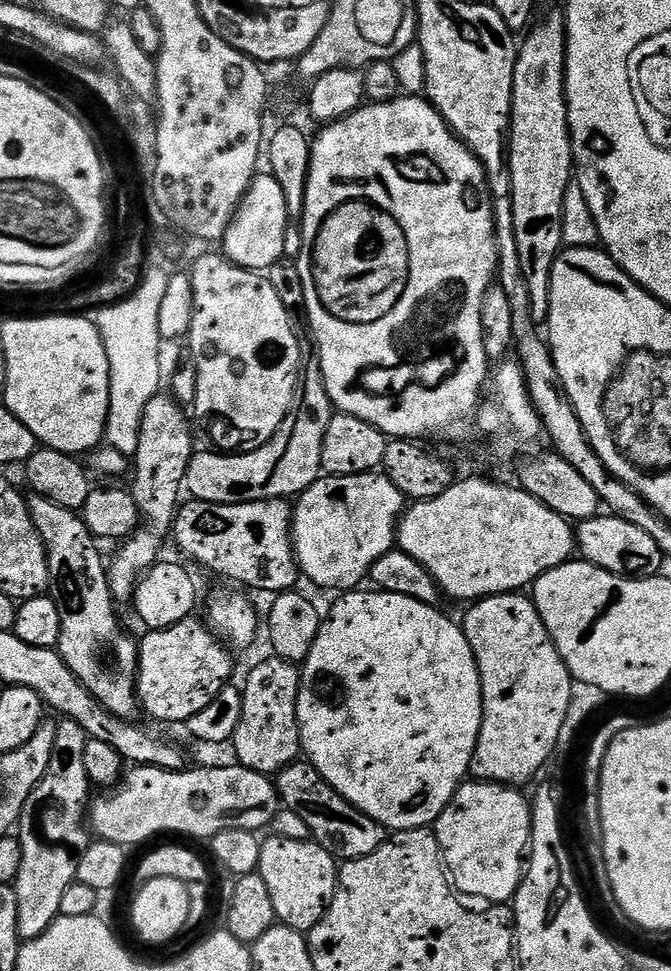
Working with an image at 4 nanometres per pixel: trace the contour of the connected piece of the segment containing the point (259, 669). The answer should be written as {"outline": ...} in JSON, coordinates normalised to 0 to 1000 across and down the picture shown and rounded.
{"outline":[[[410,674],[401,677],[379,685],[361,703],[361,739],[355,752],[349,752],[343,770],[352,773],[349,783],[358,790],[405,801],[426,789],[443,786],[450,779],[441,734],[449,689]]]}

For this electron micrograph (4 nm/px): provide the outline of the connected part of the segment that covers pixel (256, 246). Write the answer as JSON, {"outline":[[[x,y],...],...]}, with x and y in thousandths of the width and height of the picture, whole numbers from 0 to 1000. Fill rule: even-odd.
{"outline":[[[383,180],[377,185],[373,196],[364,201],[362,208],[355,212],[343,233],[337,237],[331,248],[332,263],[343,271],[352,272],[356,276],[370,276],[374,280],[392,281],[395,278],[407,276],[425,267],[423,254],[429,251],[429,202],[423,199],[423,194],[417,191],[417,185],[411,181]]]}

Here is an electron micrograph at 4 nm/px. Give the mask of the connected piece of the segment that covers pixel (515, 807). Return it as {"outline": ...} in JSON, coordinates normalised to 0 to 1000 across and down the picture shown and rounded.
{"outline":[[[703,803],[686,808],[677,822],[659,834],[647,856],[662,883],[662,892],[687,924],[729,927],[733,933],[751,933],[768,924],[784,893],[784,878],[793,864],[793,829],[776,813],[754,807],[733,807],[729,803]]]}

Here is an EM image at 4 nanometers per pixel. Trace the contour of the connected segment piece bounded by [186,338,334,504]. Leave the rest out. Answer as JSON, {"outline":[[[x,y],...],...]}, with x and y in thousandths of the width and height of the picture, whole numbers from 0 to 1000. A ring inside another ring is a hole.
{"outline":[[[453,348],[447,351],[447,365],[453,372],[447,390],[441,396],[441,405],[435,411],[435,421],[426,426],[420,439],[405,448],[405,453],[396,455],[377,465],[356,468],[329,468],[322,463],[310,465],[294,464],[280,481],[277,507],[285,514],[313,517],[314,519],[365,519],[386,515],[422,515],[446,512],[449,507],[462,502],[480,489],[480,451],[486,451],[486,439],[492,439],[498,427],[498,417],[483,396],[477,384],[477,368],[471,365],[469,353]]]}

